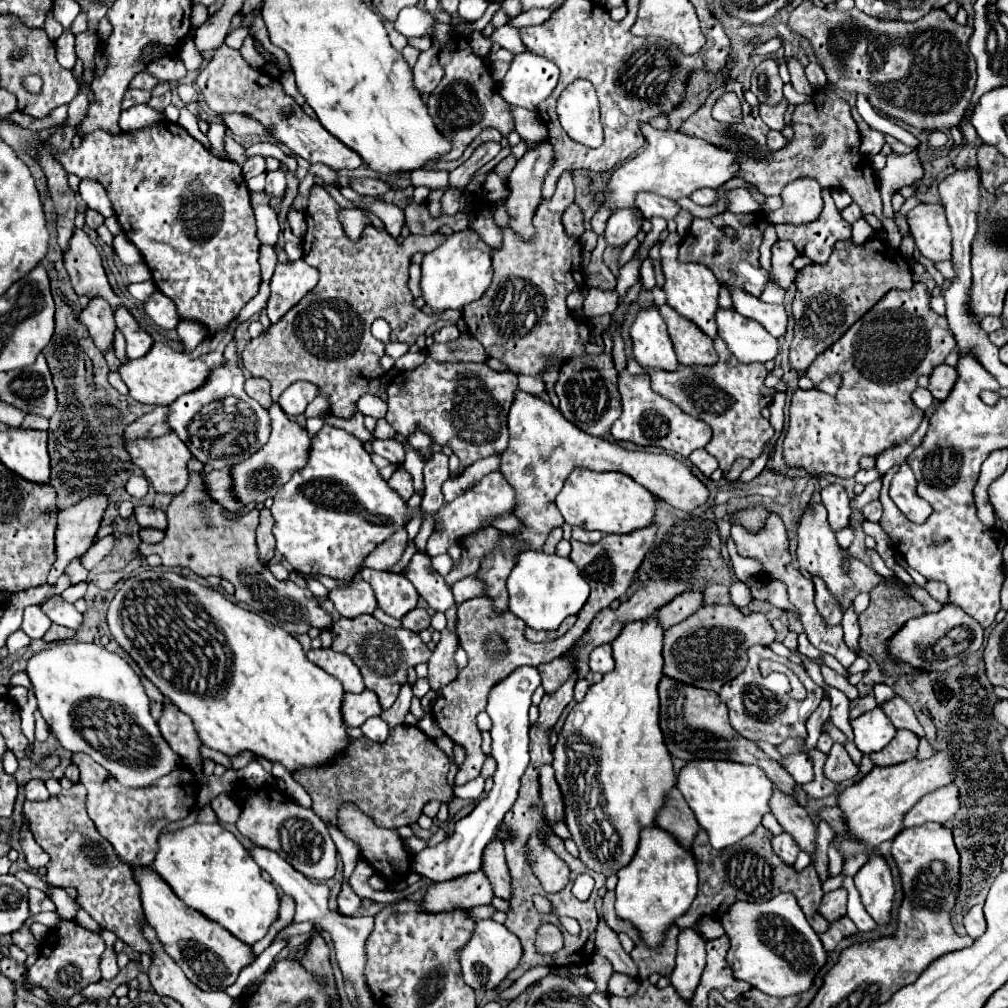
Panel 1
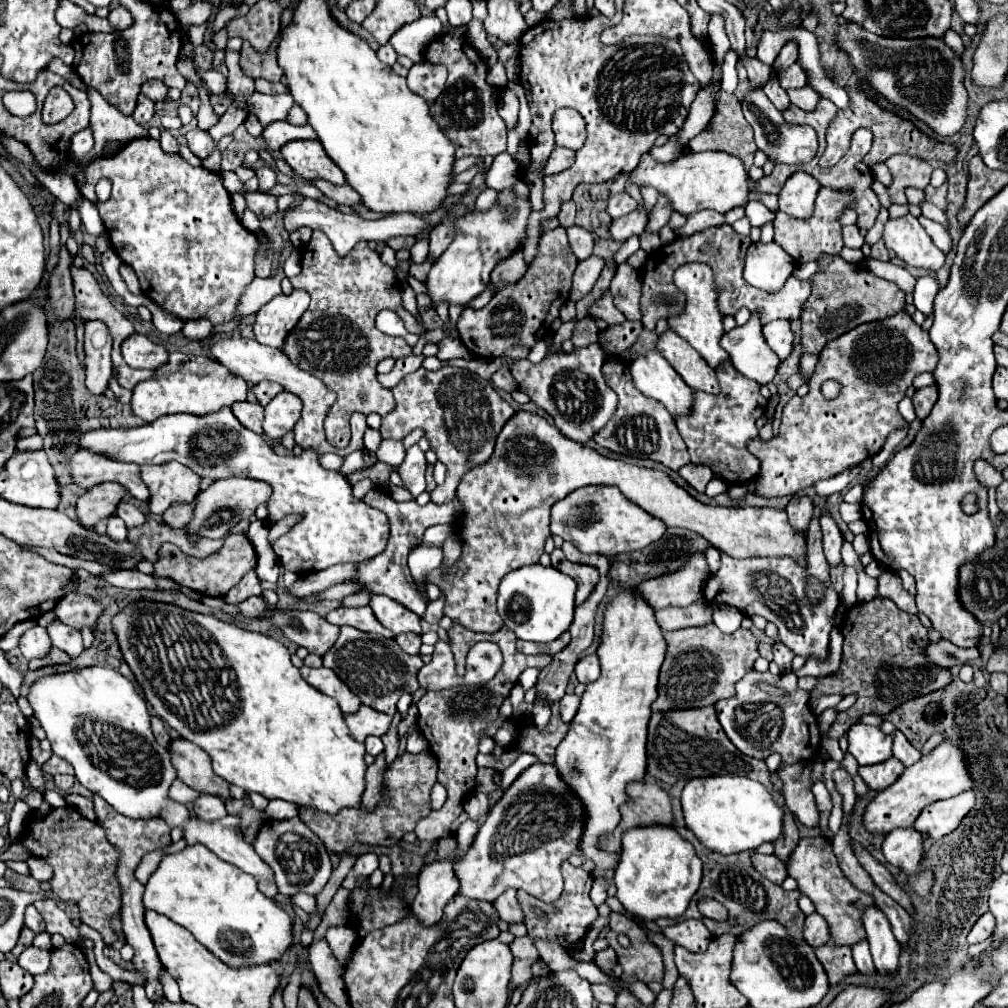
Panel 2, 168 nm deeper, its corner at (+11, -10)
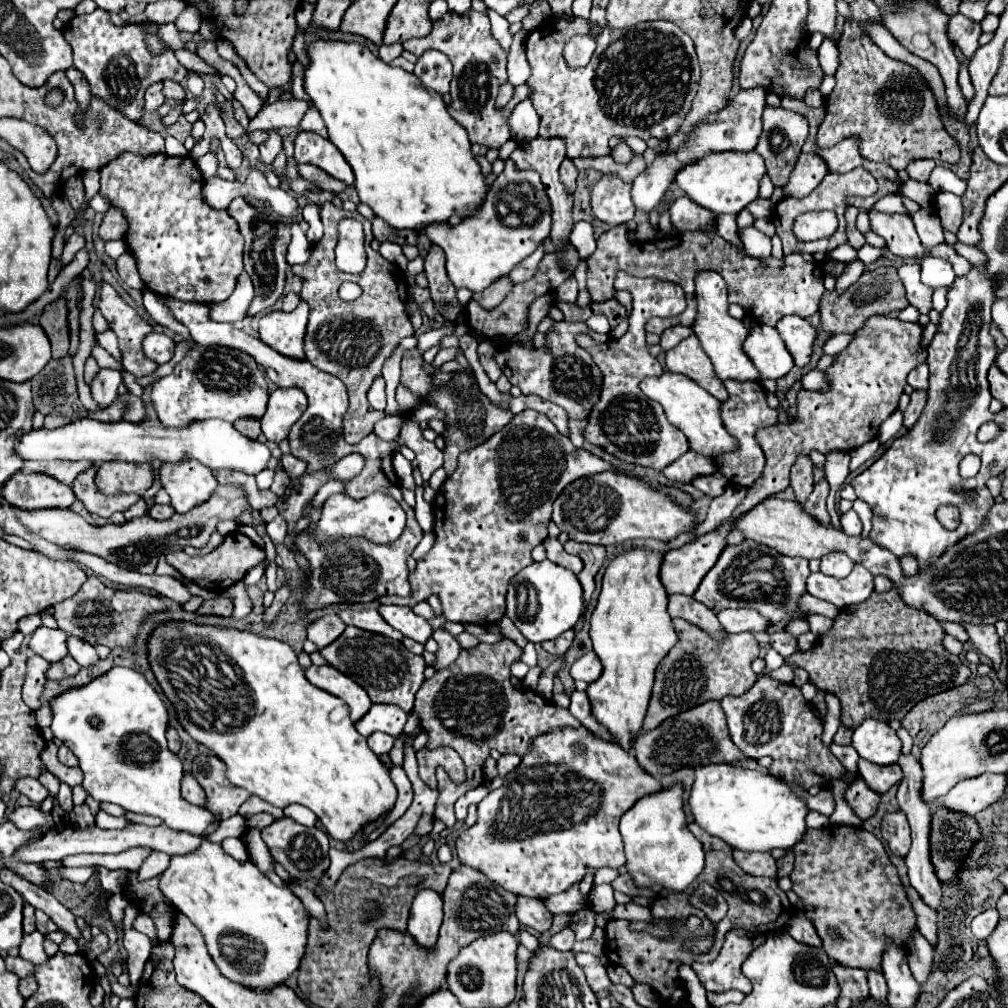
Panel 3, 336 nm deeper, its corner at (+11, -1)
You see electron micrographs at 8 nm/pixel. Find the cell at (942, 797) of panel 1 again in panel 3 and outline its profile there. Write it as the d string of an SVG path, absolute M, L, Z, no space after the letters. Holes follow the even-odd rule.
M984 773L980 777L960 781L944 797L938 797L936 801L932 801L930 809L934 813L944 805L952 811L976 815L982 809L990 807L990 803L1000 801L1004 795L1004 789L1006 789L1006 775Z

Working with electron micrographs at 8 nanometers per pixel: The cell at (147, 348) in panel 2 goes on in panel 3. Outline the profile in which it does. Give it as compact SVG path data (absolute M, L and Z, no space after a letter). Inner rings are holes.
M150 333L144 339L144 353L146 353L146 357L156 361L158 365L164 365L164 363L168 363L172 359L174 347L176 347L176 343L164 333Z

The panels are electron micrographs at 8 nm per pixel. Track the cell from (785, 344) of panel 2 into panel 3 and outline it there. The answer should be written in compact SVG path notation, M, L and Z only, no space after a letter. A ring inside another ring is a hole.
M796 315L782 317L778 321L776 329L782 335L782 339L786 341L786 347L792 353L796 367L806 367L812 357L816 329L806 319L796 317Z

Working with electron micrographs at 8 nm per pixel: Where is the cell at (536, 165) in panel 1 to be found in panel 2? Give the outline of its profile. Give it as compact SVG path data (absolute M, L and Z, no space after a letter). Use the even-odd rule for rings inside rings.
M514 250L514 254L510 254L510 258L504 258L504 262L500 262L494 270L492 270L492 284L494 290L498 290L502 284L508 282L516 282L522 278L522 274L526 274L526 262L524 262L524 250Z

